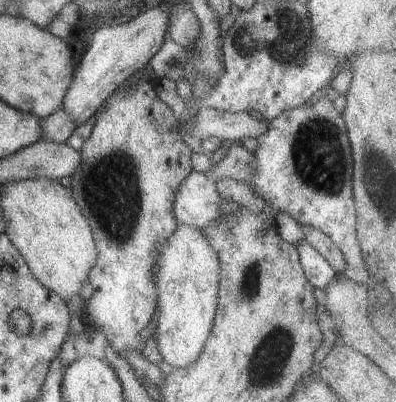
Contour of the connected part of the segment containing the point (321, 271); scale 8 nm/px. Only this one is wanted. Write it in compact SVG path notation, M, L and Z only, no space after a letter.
M299 240L293 243L300 257L304 277L310 286L316 289L323 287L334 277L330 263L314 249L306 240Z

